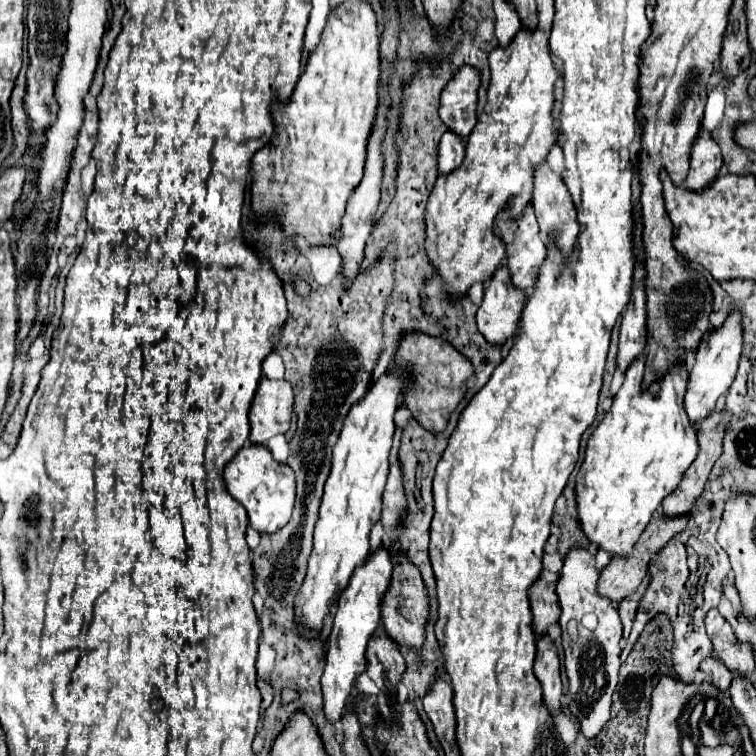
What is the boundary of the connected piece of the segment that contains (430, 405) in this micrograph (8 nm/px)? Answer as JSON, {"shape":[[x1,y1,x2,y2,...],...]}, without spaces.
{"shape":[[409,333,401,341,393,361,411,365,411,371,415,375,413,387,405,391,405,407,427,431,441,433,449,423,449,415,455,411,467,391,467,379,475,373,471,361,463,353,459,353,449,341,425,333]]}

